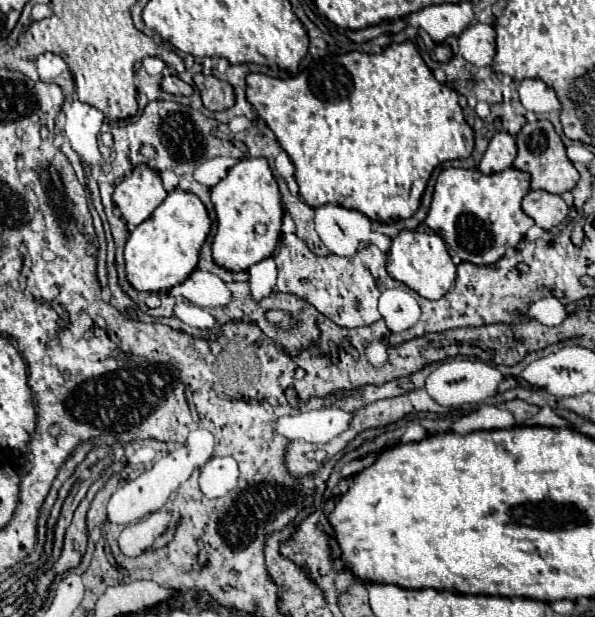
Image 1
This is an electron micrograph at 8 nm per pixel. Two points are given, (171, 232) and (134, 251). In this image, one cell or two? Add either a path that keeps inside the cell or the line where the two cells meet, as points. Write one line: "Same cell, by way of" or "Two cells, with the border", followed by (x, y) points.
Same cell, by way of (169, 247)

